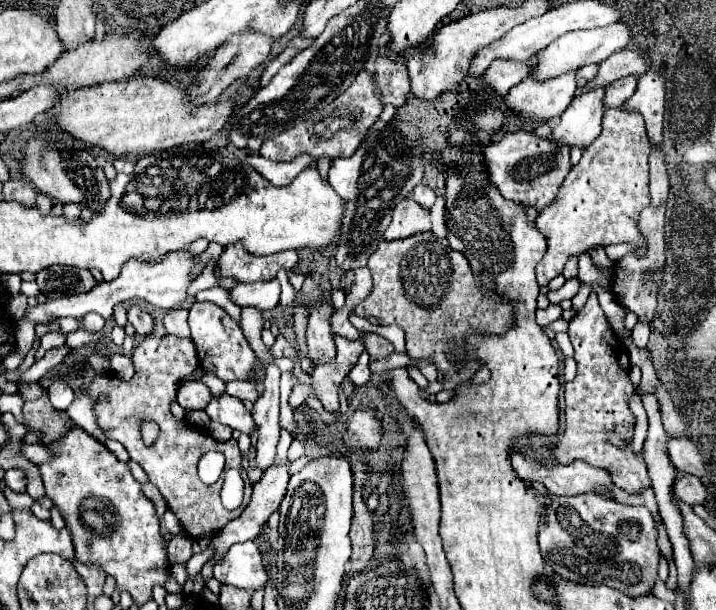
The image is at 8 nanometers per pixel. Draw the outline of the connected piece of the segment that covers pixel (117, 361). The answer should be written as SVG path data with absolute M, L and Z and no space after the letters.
M114 353L112 357L110 357L110 367L112 367L112 371L118 375L118 377L122 377L122 379L132 379L132 375L134 375L134 367L132 367L132 359L130 357L126 357L124 353Z

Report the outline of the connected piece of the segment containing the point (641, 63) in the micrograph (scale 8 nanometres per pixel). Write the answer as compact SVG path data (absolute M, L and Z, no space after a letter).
M622 49L622 51L614 53L614 55L610 55L606 61L602 61L602 63L598 65L598 73L596 73L594 81L588 81L584 87L578 87L578 93L576 93L574 97L582 95L582 93L586 93L586 91L590 91L590 89L596 89L596 87L608 87L608 85L614 83L616 79L628 77L628 75L638 75L638 77L640 77L640 75L646 73L646 71L648 71L648 59L642 55L642 51L638 51L638 49Z

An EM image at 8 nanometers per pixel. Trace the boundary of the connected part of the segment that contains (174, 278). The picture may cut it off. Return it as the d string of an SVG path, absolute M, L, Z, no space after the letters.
M174 251L170 255L164 257L164 261L160 263L142 263L142 261L128 261L120 275L110 281L110 283L100 283L96 285L92 291L84 293L84 295L70 295L70 297L58 297L58 299L48 299L46 303L40 303L34 309L26 309L26 317L36 321L36 323L46 323L50 317L82 317L90 311L100 313L105 320L112 317L112 311L118 303L128 301L128 299L142 299L146 303L150 303L152 307L158 309L176 309L186 301L186 289L192 283L190 279L190 269L194 265L198 257L190 257L188 251Z

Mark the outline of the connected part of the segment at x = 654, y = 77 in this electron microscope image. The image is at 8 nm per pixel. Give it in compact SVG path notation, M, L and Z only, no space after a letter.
M648 71L638 79L636 93L624 103L624 109L636 111L646 121L646 133L652 147L662 143L662 117L664 117L664 77L658 71Z

